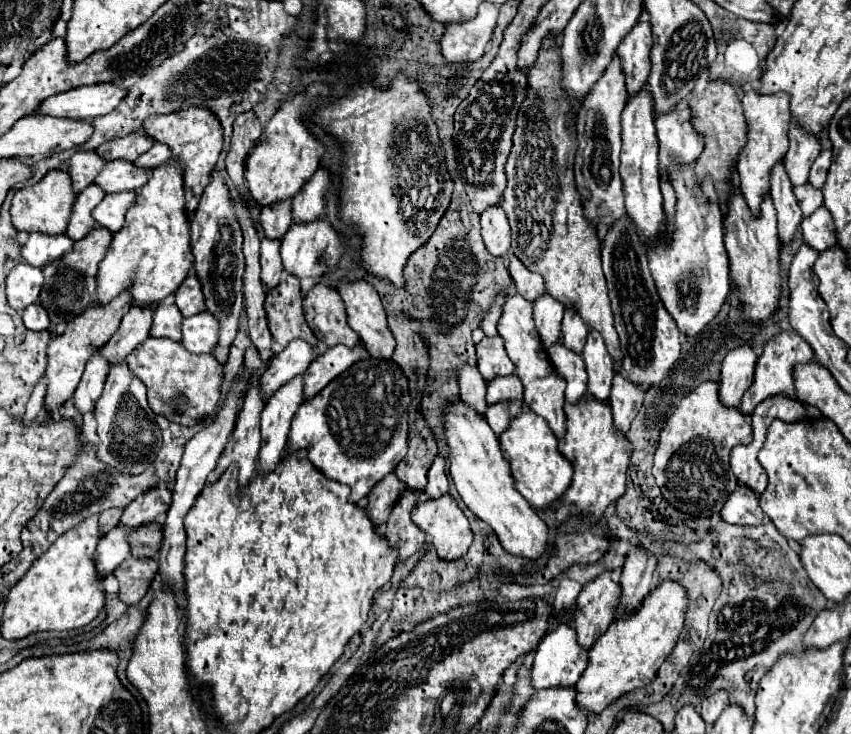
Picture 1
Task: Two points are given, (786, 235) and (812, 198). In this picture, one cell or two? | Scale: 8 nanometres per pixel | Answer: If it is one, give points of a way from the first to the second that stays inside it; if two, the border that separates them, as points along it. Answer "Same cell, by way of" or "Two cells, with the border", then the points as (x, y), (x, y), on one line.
Two cells, with the border (794, 188), (793, 193), (795, 194), (795, 197), (798, 199), (799, 207), (801, 208), (804, 218)

